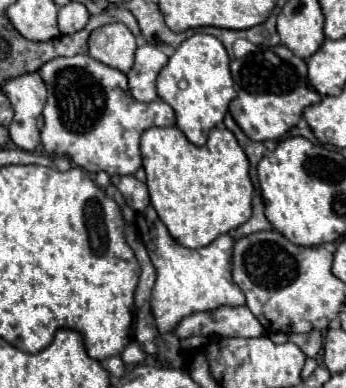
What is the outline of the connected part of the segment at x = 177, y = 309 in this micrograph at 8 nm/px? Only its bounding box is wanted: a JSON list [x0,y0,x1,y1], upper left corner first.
[134,206,244,334]

